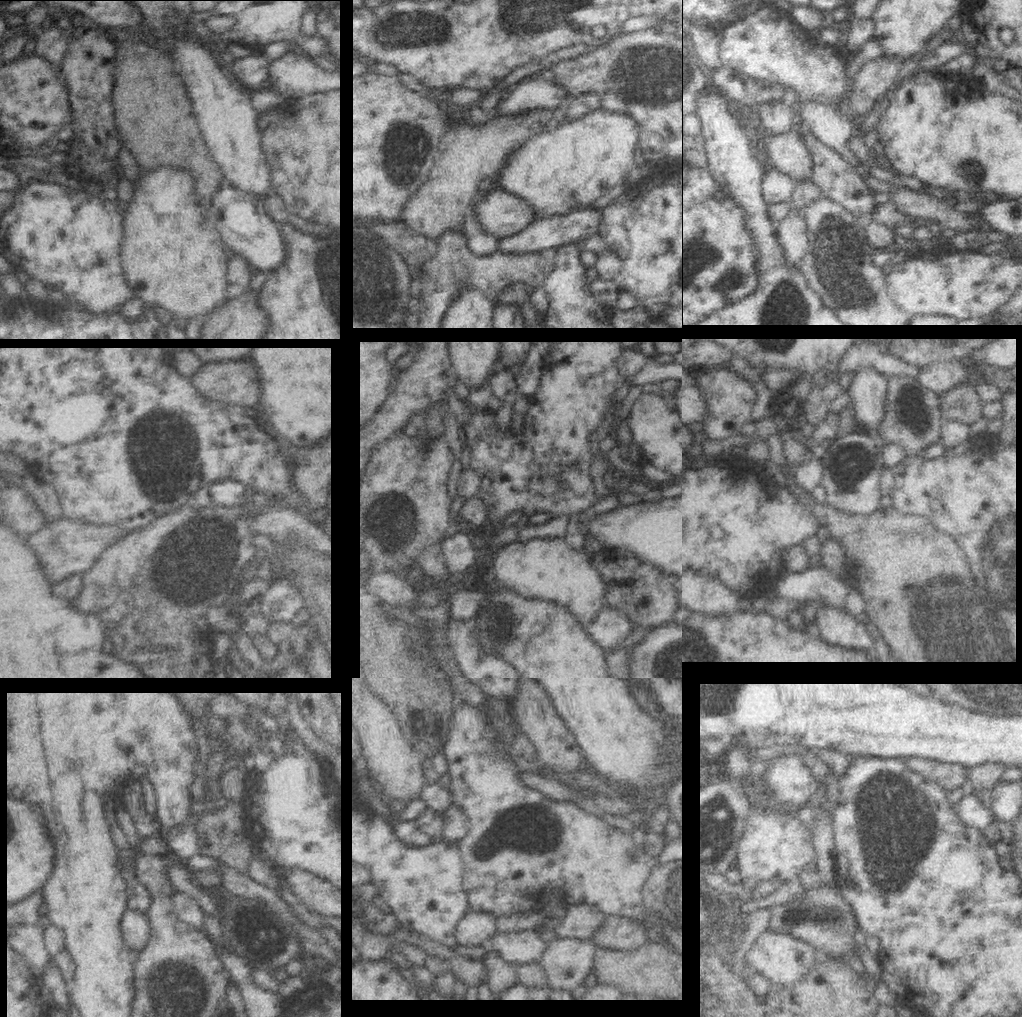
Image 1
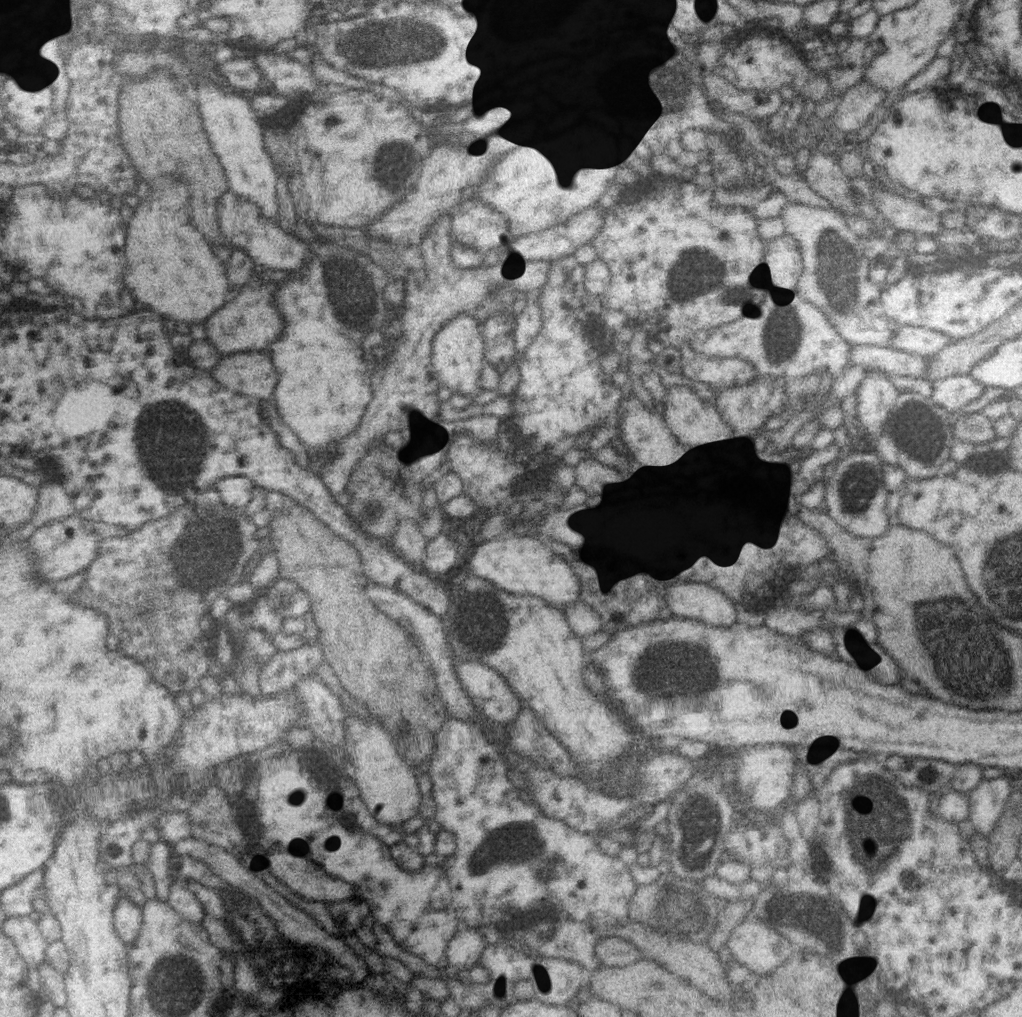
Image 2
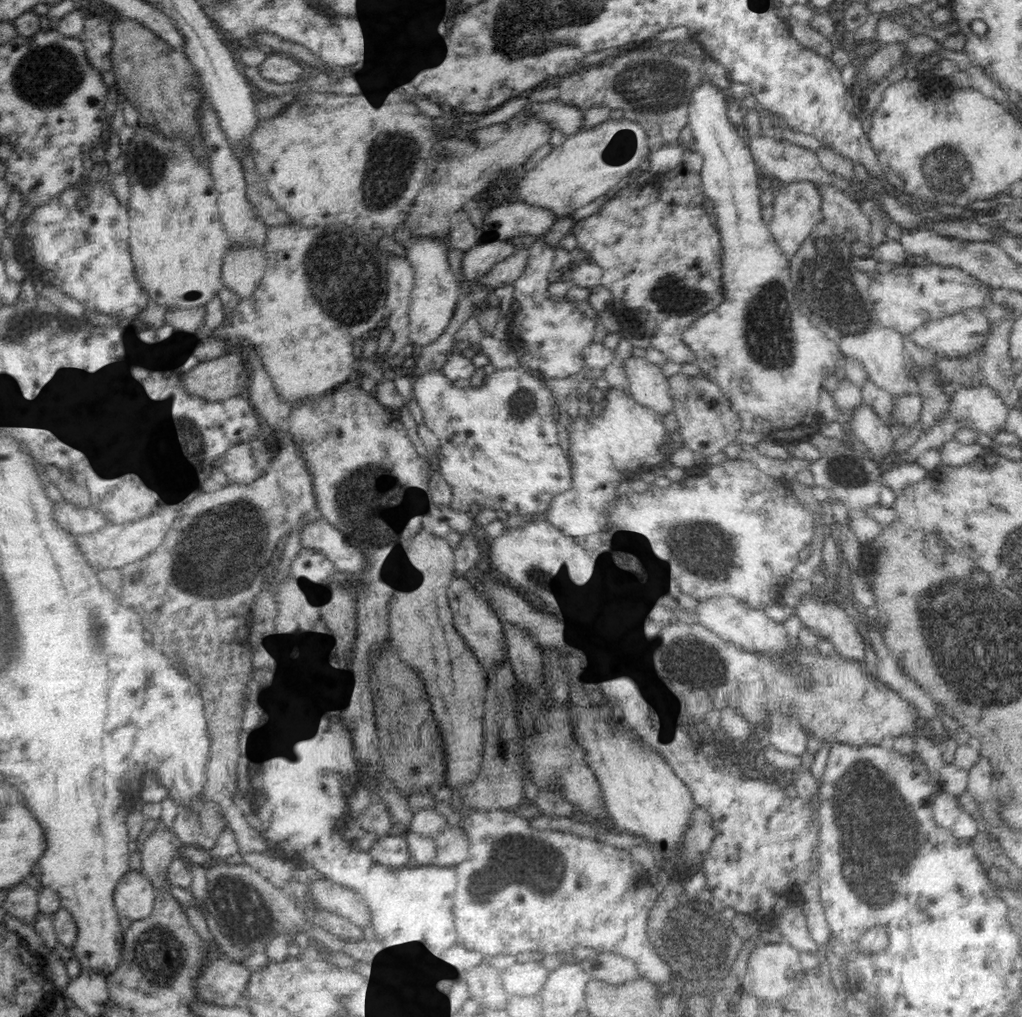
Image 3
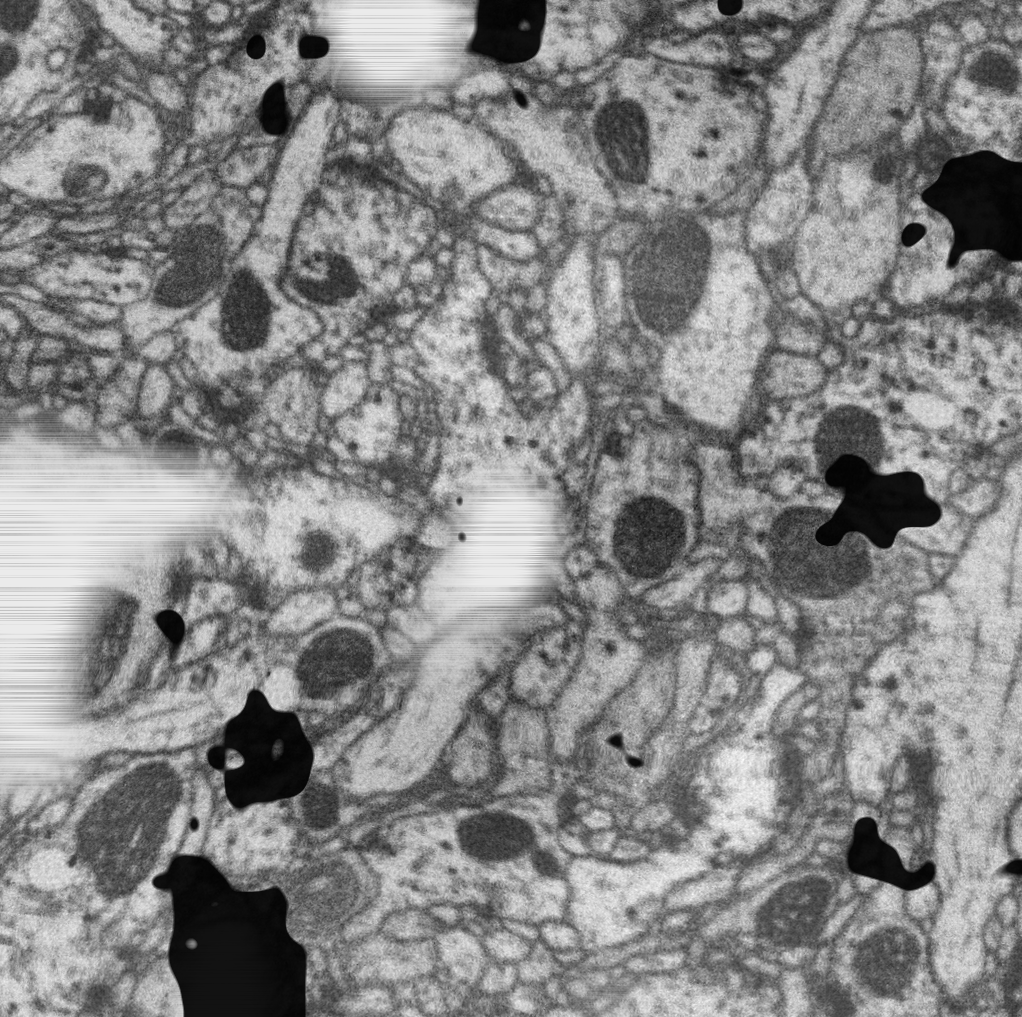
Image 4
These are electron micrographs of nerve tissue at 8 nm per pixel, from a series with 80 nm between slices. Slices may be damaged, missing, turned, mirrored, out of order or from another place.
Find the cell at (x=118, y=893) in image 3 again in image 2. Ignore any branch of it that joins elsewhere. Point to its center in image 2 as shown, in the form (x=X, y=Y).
(x=128, y=918)

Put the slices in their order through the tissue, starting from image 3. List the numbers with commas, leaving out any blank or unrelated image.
3, 4, 1, 2

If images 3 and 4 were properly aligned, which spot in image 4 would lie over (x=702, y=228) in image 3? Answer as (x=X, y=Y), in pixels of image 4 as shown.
(x=316, y=222)

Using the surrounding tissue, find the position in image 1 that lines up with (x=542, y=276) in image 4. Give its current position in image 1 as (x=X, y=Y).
(x=491, y=276)

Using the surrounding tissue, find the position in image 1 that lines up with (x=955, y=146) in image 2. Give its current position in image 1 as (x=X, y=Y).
(x=956, y=132)

